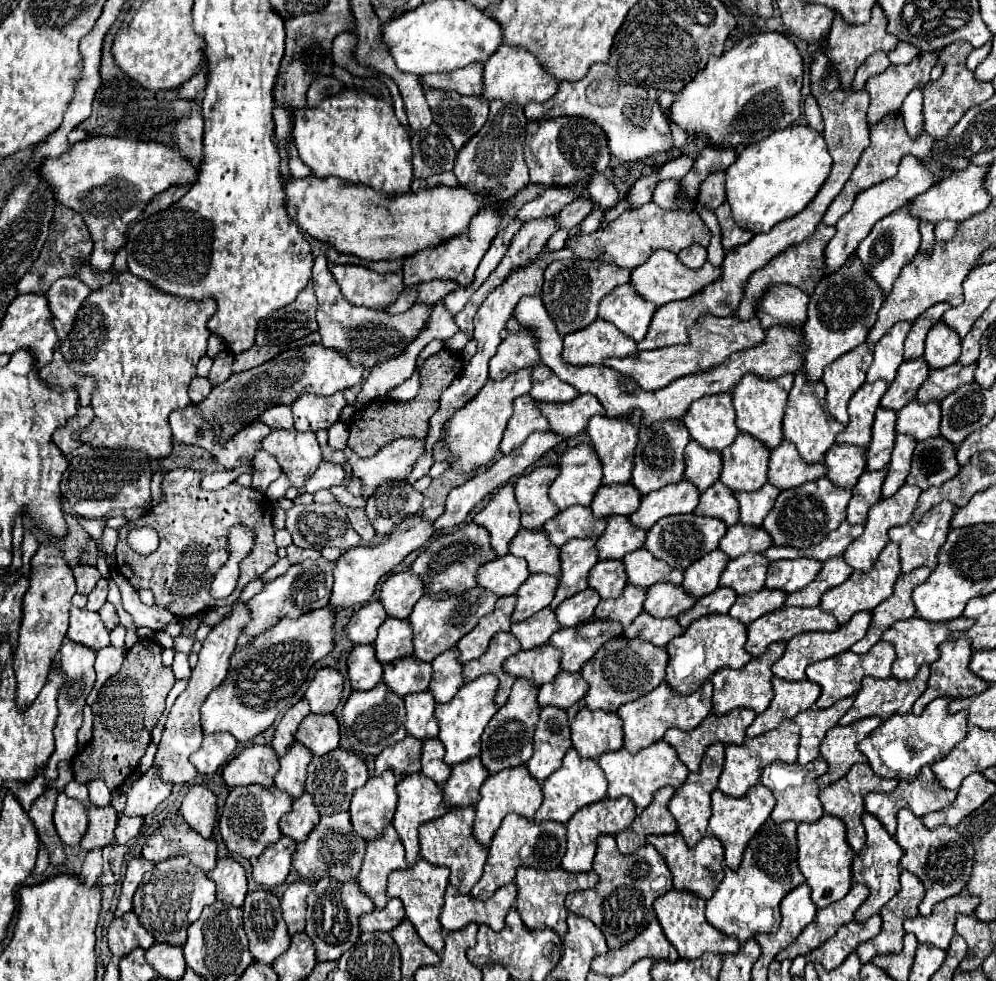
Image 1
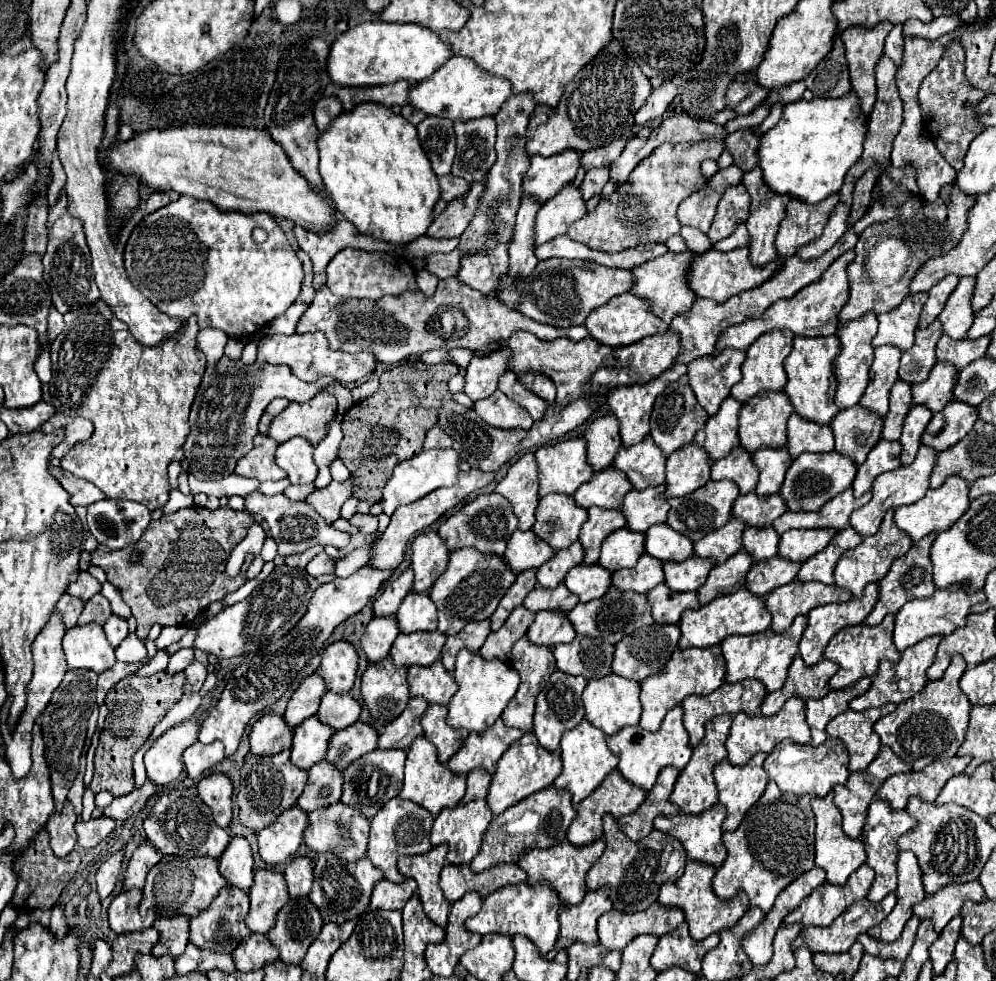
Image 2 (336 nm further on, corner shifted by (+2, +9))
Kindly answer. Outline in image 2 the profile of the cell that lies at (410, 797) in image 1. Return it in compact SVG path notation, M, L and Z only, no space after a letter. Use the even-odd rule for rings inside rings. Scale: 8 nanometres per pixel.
M425 737L415 739L407 753L407 763L405 763L405 779L403 779L403 789L399 791L401 799L411 799L413 803L421 805L427 809L433 817L439 815L441 809L457 807L459 801L465 795L465 777L463 775L451 775L443 763L437 761L435 755L435 745L429 743Z

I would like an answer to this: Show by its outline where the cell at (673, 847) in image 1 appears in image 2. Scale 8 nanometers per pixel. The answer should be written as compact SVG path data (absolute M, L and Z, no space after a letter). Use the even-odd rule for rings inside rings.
M715 803L711 809L707 809L707 811L699 813L699 815L685 815L685 813L679 813L675 817L661 817L659 815L653 821L653 825L655 825L655 829L659 829L659 831L675 837L677 841L681 841L689 861L707 863L707 865L719 869L719 865L723 865L723 861L727 857L727 851L725 851L723 841L721 841L721 823L723 823L723 819L725 819L723 805Z

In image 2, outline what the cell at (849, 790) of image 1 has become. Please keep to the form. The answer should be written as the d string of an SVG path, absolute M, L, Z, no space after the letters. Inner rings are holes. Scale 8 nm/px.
M881 747L879 753L877 753L877 757L871 761L871 765L869 765L867 769L851 773L845 785L835 785L835 787L833 787L835 805L837 805L837 809L839 809L841 815L843 815L843 831L845 831L847 837L857 839L857 837L861 835L865 811L867 811L867 807L871 805L871 801L873 801L877 789L881 787L881 783L883 783L887 777L895 775L895 773L907 773L907 771L911 771L911 765L909 765L909 763L903 763L889 747Z

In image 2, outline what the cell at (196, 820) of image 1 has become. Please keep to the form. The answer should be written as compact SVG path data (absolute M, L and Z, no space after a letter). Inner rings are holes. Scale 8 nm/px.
M211 773L197 783L197 791L203 803L209 805L209 809L213 811L215 823L227 827L231 821L231 795L233 795L233 785L229 777L225 777L223 773L219 775Z

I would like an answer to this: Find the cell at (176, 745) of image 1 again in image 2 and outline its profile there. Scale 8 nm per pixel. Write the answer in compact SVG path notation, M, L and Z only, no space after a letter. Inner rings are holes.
M191 715L189 719L167 729L145 753L147 777L159 785L173 783L183 771L183 751L197 741L199 735L199 717Z

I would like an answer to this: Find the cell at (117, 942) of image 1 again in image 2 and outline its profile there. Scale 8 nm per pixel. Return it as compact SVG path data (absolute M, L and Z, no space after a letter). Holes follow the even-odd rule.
M131 889L131 891L121 891L109 905L109 925L111 929L121 935L121 933L131 933L131 931L143 931L149 929L155 921L155 913L149 911L145 917L139 915L139 901L141 901L141 891Z

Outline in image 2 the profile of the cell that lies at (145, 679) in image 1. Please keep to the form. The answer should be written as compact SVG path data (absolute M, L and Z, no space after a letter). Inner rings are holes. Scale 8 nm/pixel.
M159 671L151 677L127 675L125 679L121 679L111 687L105 699L109 713L105 717L105 725L99 735L99 747L95 753L95 775L89 785L91 791L95 793L109 791L111 795L121 797L135 789L133 755L147 741L153 727L165 717L171 705L181 699L185 683L187 677L183 671L175 675L169 675L167 671Z

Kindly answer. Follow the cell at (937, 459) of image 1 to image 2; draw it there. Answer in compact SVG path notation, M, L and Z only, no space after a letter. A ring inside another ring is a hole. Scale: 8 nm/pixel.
M949 401L943 411L931 417L923 431L921 443L935 449L935 453L947 451L971 431L973 423L977 421L975 411L975 407L963 401Z

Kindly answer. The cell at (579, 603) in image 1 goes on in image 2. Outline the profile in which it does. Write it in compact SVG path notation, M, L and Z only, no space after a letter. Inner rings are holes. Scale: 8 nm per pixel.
M577 565L565 577L567 589L587 603L605 595L611 585L611 571L601 565Z

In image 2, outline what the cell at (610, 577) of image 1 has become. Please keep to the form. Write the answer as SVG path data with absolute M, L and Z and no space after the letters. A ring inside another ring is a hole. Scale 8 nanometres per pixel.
M627 529L611 533L601 545L599 565L609 569L611 573L623 567L633 567L643 553L643 539L645 535L635 535Z

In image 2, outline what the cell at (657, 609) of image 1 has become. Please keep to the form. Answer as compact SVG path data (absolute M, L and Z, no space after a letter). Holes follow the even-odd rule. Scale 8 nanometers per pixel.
M689 557L687 561L681 561L681 563L667 561L663 563L665 585L677 593L697 591L697 589L683 589L683 587L701 587L711 567L713 567L713 561L703 561L699 557Z

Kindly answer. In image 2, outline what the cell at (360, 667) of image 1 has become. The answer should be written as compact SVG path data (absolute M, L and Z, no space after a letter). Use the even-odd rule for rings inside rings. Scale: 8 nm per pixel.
M375 617L361 635L361 649L365 651L367 661L373 663L389 657L389 649L397 635L399 629L395 627L395 617Z

